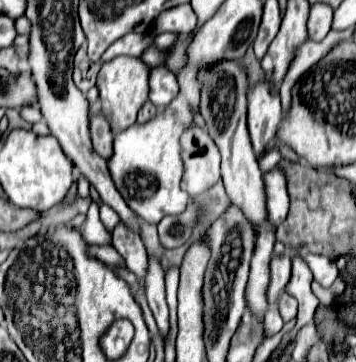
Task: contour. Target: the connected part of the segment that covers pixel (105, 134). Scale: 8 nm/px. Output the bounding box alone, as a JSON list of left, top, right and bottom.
[90,111,112,159]

